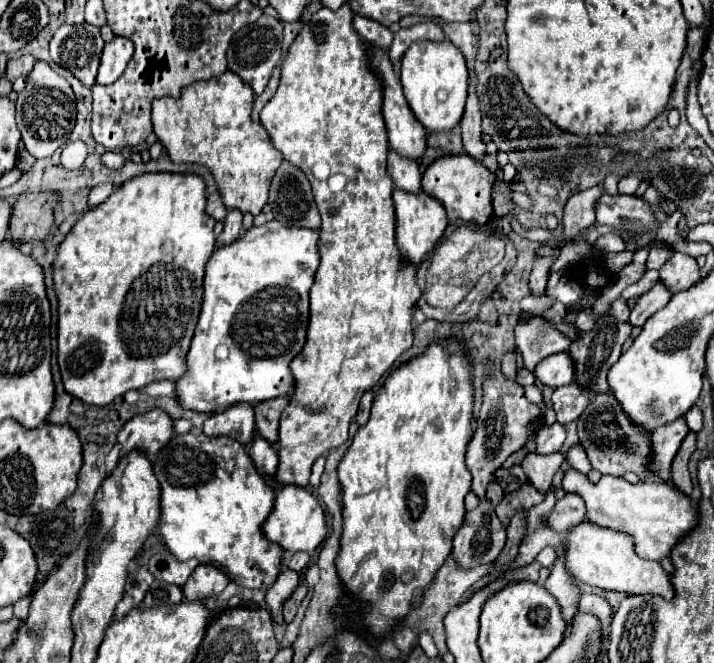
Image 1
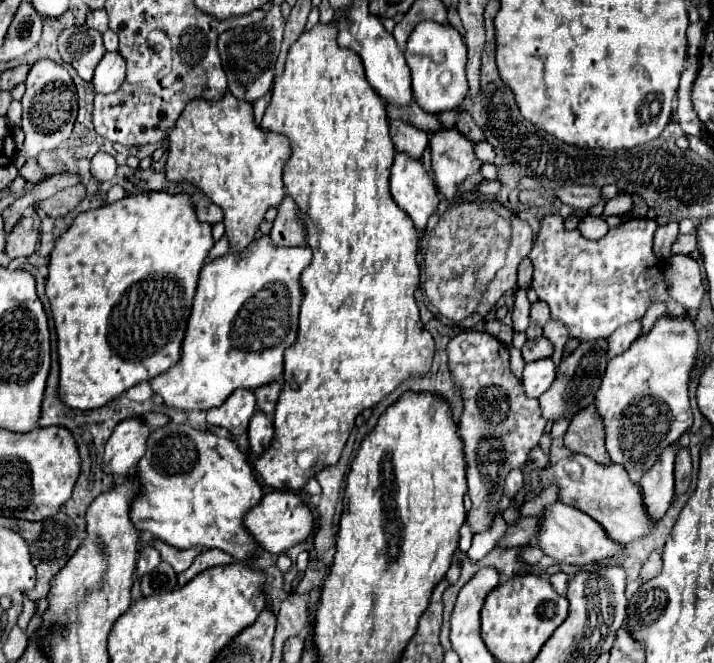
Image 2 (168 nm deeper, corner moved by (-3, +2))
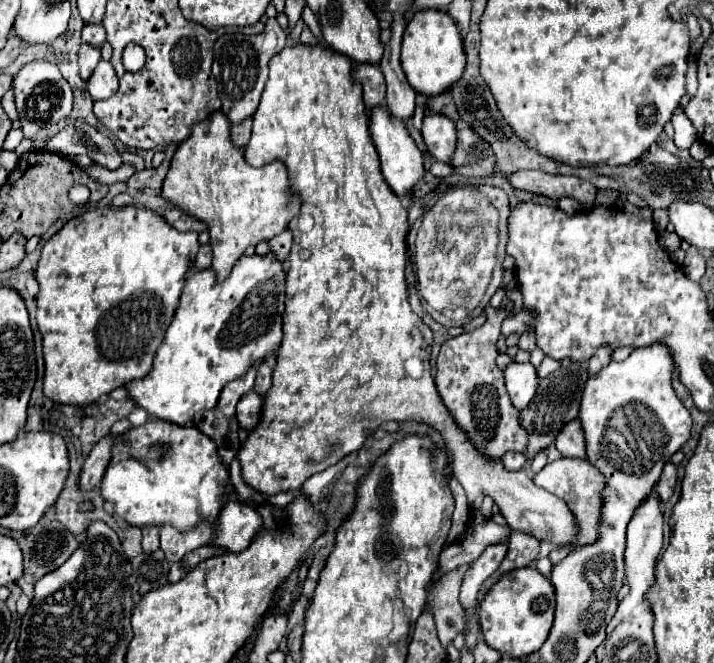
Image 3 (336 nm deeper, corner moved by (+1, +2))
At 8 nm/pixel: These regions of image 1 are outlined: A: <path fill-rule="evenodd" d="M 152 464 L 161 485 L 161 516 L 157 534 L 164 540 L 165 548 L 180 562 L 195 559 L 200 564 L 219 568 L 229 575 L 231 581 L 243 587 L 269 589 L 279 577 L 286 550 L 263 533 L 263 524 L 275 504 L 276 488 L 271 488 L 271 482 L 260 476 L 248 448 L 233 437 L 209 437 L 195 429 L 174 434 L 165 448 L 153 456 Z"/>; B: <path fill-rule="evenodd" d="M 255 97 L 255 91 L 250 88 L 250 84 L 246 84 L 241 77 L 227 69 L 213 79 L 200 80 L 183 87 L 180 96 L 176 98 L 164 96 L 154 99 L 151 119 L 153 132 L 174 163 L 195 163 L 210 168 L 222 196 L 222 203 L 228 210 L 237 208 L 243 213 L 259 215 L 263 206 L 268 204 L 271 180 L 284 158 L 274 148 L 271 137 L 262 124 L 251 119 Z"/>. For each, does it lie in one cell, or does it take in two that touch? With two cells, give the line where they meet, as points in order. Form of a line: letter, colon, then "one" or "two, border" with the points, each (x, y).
A: one
B: one

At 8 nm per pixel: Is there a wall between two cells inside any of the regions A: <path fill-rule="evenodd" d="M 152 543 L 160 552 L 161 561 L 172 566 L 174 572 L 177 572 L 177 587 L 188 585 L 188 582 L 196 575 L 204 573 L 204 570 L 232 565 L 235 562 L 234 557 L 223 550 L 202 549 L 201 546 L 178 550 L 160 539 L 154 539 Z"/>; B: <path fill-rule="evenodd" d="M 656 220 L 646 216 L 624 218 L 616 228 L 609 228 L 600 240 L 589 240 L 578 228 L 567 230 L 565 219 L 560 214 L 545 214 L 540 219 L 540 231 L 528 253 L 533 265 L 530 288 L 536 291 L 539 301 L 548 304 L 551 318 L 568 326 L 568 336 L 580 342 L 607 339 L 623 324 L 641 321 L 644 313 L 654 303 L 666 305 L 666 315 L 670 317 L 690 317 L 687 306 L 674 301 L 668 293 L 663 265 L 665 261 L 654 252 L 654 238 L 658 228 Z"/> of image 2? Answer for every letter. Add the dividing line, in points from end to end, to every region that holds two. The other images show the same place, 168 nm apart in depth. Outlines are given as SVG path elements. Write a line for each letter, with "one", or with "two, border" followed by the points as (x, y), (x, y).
A: two, border (203, 549), (186, 569), (177, 574)
B: one

